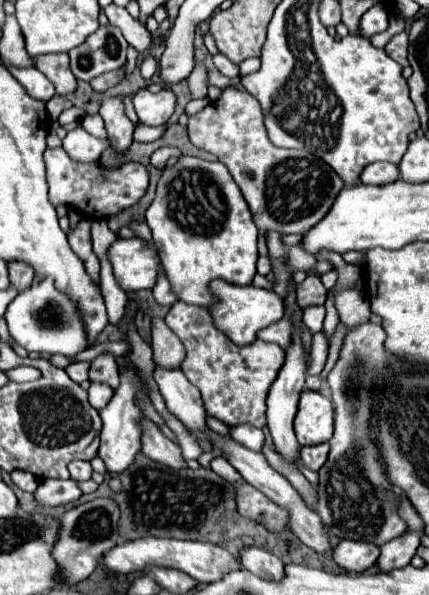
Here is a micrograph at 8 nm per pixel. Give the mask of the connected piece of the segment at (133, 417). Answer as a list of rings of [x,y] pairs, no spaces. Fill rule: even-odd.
[[[130,364],[130,370],[126,370],[124,374],[120,374],[120,388],[114,392],[112,400],[108,402],[108,406],[100,412],[100,418],[104,422],[104,428],[100,432],[100,450],[98,456],[106,462],[108,472],[120,474],[122,470],[126,470],[126,466],[132,464],[134,456],[140,452],[140,428],[138,428],[138,420],[142,418],[140,408],[134,402],[134,394],[136,394],[136,384],[144,390],[144,384],[140,380],[140,376],[136,374],[136,370]]]

